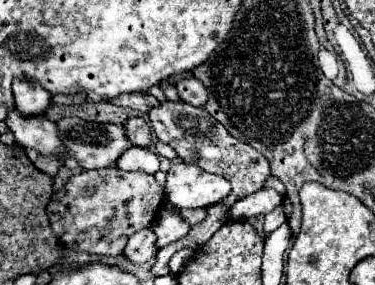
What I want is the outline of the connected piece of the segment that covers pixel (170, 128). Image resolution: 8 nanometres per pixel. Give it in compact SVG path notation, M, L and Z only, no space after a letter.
M161 101L157 107L151 107L147 115L153 125L155 137L169 143L185 163L195 163L203 171L223 175L231 183L233 191L229 193L229 197L225 197L227 207L263 189L263 181L271 175L269 161L251 145L245 145L231 137L225 131L225 127L215 117L211 117L203 107L193 107L183 101Z

